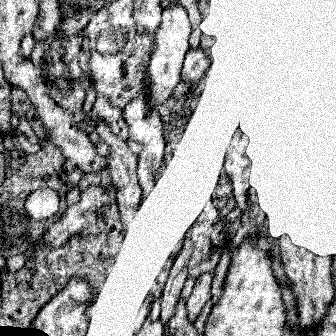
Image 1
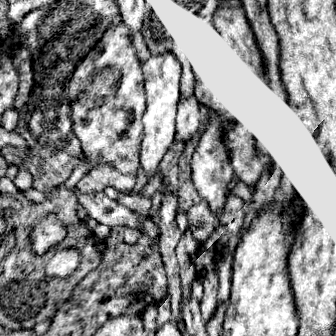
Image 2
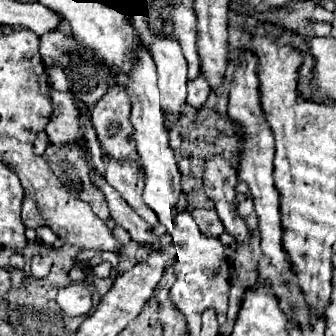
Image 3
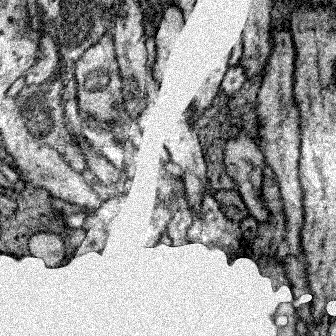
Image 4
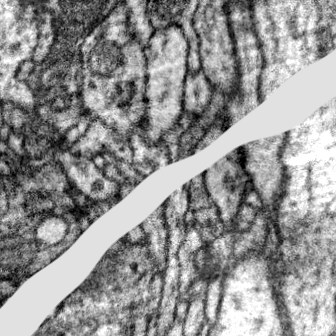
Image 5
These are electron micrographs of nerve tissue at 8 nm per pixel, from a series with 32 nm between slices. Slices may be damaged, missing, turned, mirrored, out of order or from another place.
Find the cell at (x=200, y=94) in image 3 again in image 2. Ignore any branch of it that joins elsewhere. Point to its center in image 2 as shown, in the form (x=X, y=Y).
(x=188, y=119)

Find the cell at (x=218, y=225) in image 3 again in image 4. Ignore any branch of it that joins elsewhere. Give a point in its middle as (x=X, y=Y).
(x=231, y=203)

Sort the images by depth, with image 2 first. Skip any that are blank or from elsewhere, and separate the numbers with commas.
2, 5, 1, 4, 3

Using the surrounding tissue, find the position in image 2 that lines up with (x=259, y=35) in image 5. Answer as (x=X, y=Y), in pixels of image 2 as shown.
(x=275, y=25)

